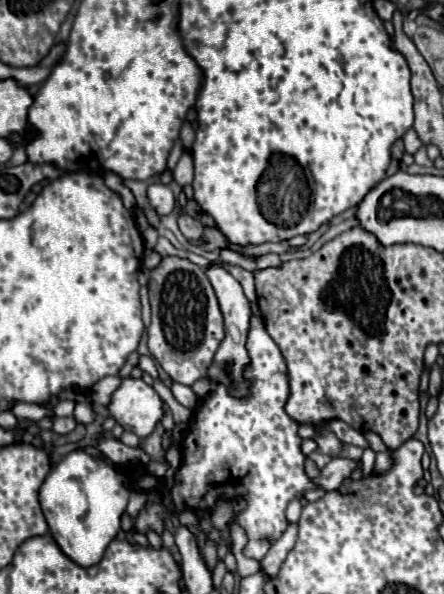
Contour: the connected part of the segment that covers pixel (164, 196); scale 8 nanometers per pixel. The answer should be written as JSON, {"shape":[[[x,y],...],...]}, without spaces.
{"shape":[[[152,183],[148,187],[148,197],[150,197],[150,207],[156,209],[156,213],[160,217],[164,215],[170,215],[176,207],[176,199],[174,199],[174,193],[170,191],[168,185],[162,185],[162,183]]]}

